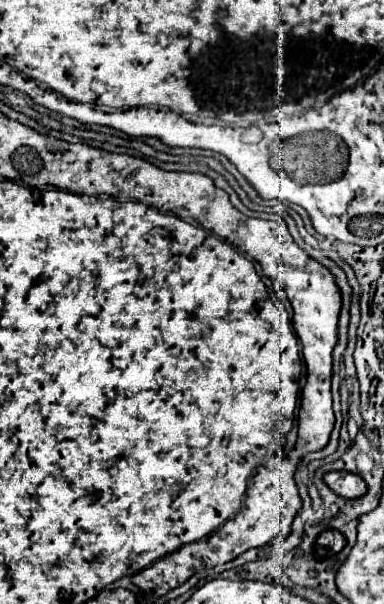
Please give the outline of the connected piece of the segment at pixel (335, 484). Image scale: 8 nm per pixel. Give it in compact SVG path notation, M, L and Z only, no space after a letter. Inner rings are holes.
M330 471L324 475L324 483L340 497L360 497L364 495L366 489L366 483L360 475L356 473L342 473L342 471Z

